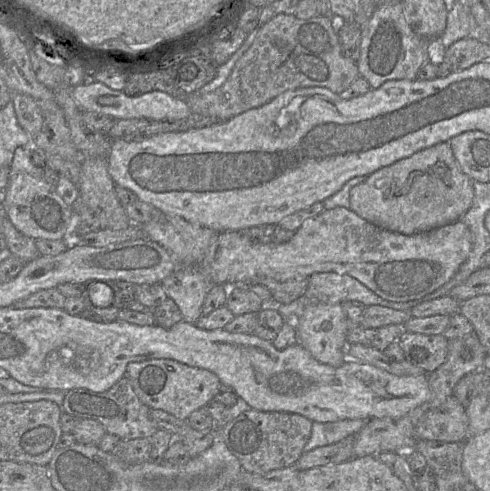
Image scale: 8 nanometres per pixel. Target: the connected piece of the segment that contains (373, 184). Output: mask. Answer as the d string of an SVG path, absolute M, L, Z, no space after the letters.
M447 142L425 148L408 158L383 167L350 191L350 210L367 222L403 235L426 232L461 219L472 206L474 199L473 180L462 172Z

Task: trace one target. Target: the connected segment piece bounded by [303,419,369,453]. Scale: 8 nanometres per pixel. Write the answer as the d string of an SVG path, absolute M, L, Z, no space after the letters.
M345 419L327 423L312 422L311 436L303 448L303 453L310 452L318 447L338 443L349 435L355 435L368 421L364 419Z

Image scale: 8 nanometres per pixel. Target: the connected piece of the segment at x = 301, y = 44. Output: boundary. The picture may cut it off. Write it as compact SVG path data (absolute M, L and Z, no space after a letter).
M279 14L258 27L252 45L236 62L222 86L207 94L200 94L198 90L185 95L193 114L222 123L267 104L287 90L322 87L339 95L359 77L357 61L345 57L341 51L337 21L330 14L307 20Z

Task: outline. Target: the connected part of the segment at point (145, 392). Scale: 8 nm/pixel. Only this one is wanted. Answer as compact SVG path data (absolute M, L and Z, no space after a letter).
M172 359L131 362L126 367L126 377L143 404L152 410L163 410L180 420L187 420L192 412L206 407L221 385L218 376L213 372Z

